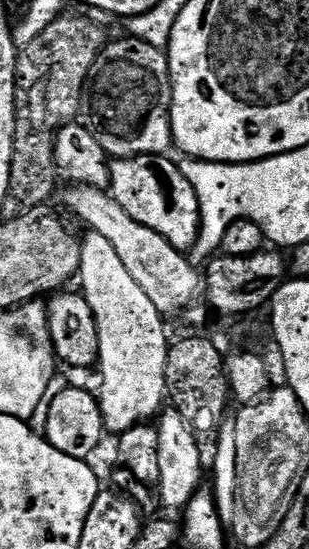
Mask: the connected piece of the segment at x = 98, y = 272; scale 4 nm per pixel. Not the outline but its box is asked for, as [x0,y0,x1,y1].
[79,231,171,433]

